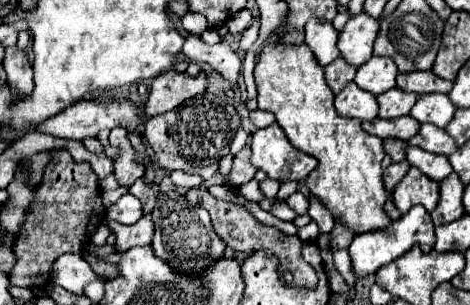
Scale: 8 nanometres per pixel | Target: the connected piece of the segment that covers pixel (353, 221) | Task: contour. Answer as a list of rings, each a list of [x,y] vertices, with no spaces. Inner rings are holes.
[[[267,43],[263,55],[255,65],[255,83],[257,83],[257,91],[261,93],[259,109],[271,111],[275,115],[277,125],[285,131],[293,147],[297,147],[303,153],[309,153],[319,161],[319,167],[311,171],[307,177],[307,187],[311,195],[315,195],[331,211],[337,223],[345,225],[355,235],[385,229],[391,225],[391,219],[385,213],[385,203],[389,193],[383,185],[381,161],[385,157],[385,151],[381,149],[381,139],[365,133],[361,129],[361,121],[337,117],[337,111],[333,107],[333,93],[329,87],[325,87],[323,79],[325,79],[323,69],[317,65],[313,53],[307,49],[305,43],[297,49],[285,49],[277,43]]]

